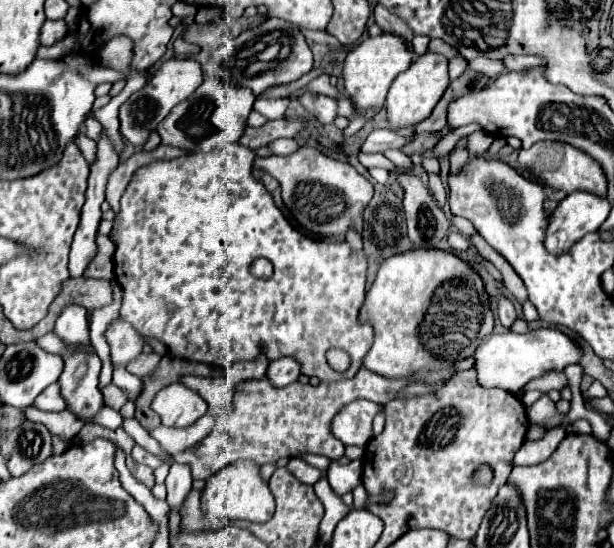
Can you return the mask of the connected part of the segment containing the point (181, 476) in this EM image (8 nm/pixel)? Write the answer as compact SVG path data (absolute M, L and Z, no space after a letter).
M173 461L169 475L165 479L167 485L167 503L173 505L175 509L179 509L181 501L187 497L187 493L191 491L191 467L185 463L177 463Z

